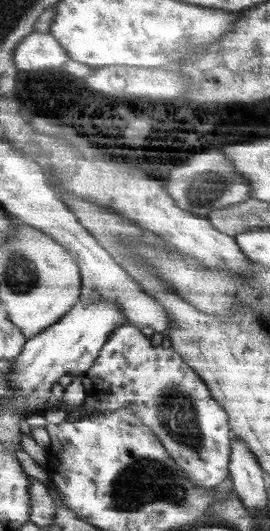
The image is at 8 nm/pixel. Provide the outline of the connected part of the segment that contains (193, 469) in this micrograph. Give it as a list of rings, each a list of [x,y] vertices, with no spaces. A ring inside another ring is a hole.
[[[123,322],[109,336],[92,369],[78,377],[88,393],[83,406],[89,413],[102,414],[121,408],[136,411],[200,488],[213,489],[230,477],[233,434],[229,414],[217,403],[204,379],[185,363],[184,357],[172,345],[170,348],[153,346],[142,329],[131,322]]]

